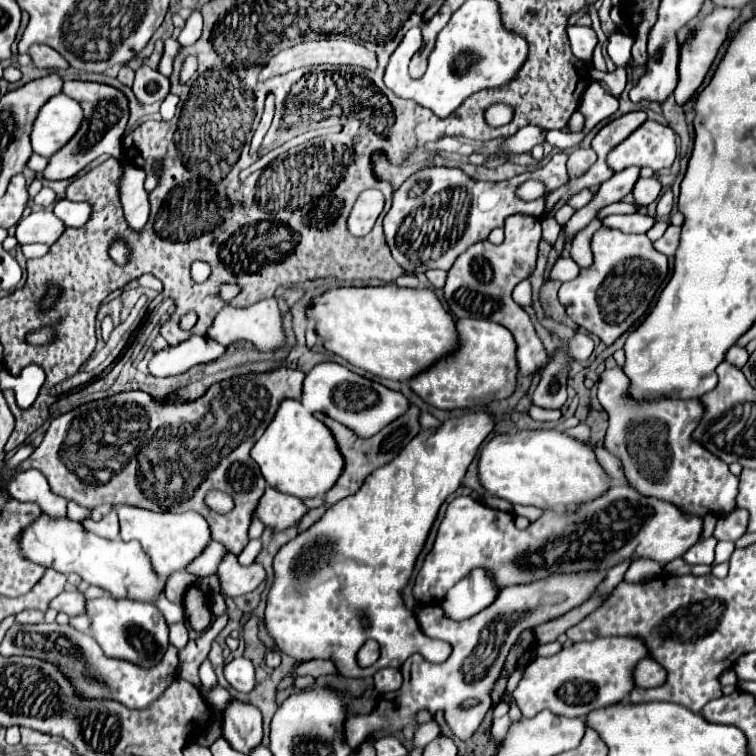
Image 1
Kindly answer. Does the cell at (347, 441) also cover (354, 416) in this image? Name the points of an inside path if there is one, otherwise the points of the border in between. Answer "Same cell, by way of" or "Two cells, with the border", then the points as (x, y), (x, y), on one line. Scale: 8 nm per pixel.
Two cells, with the border (327, 414), (328, 417), (339, 421), (342, 425), (348, 426), (360, 437), (373, 437), (378, 433)

